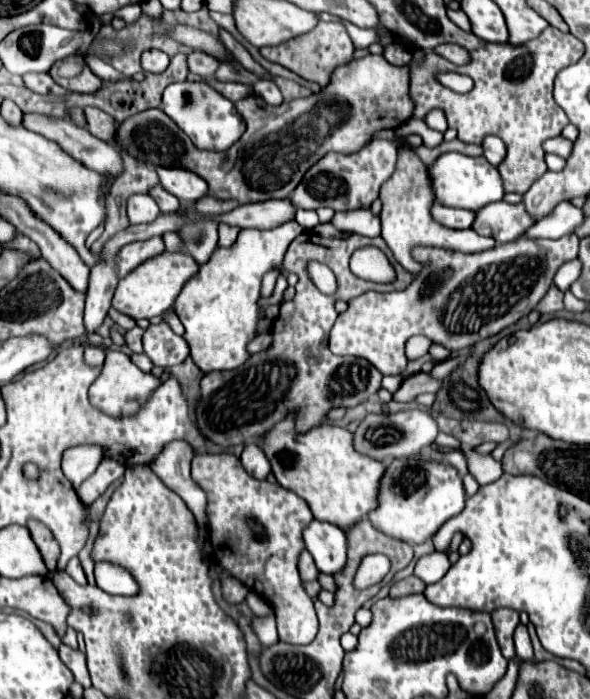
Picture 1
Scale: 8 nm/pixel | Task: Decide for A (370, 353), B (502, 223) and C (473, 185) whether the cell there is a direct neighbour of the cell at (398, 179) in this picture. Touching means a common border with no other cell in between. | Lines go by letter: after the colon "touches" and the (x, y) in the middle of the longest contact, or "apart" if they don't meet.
A: touches (443, 248)
B: touches (484, 236)
C: touches (429, 184)

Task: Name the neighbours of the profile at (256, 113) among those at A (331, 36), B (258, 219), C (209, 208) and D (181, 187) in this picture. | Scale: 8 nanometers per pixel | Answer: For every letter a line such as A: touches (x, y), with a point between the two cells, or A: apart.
A: touches (333, 71)
B: touches (264, 200)
C: touches (223, 200)
D: touches (187, 170)

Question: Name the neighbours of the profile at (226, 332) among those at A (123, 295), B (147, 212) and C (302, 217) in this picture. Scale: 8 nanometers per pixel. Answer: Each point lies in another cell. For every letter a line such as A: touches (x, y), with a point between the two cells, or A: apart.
A: touches (184, 286)
B: apart
C: touches (299, 226)

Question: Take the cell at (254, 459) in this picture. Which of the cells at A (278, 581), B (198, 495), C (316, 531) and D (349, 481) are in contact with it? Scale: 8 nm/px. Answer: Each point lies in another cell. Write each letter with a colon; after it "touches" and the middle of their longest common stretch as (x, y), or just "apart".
A: touches (248, 472)
B: apart
C: apart
D: touches (265, 455)

